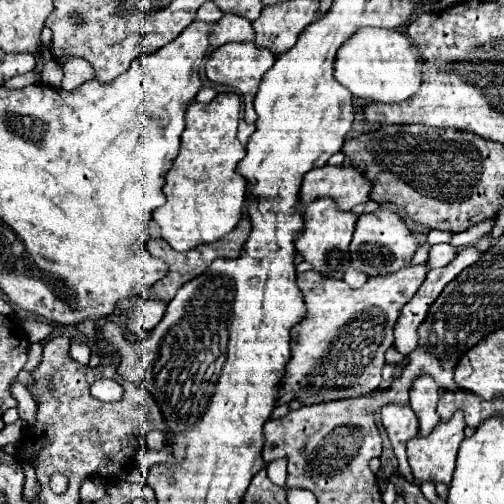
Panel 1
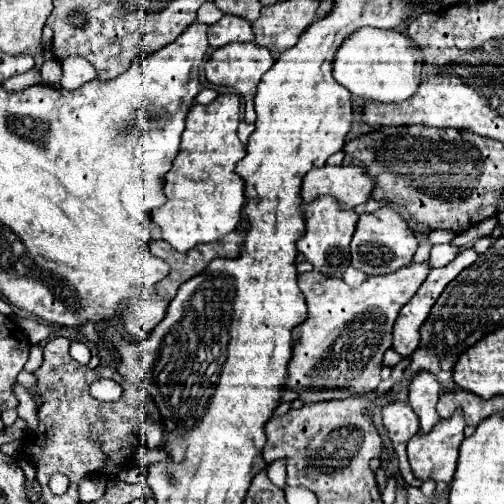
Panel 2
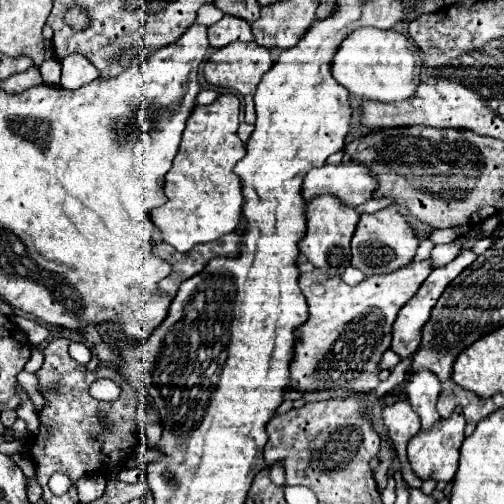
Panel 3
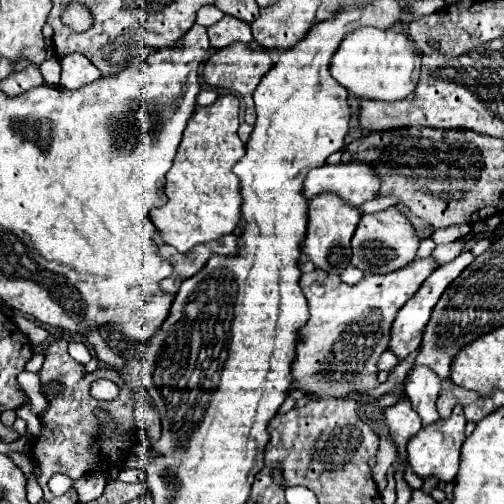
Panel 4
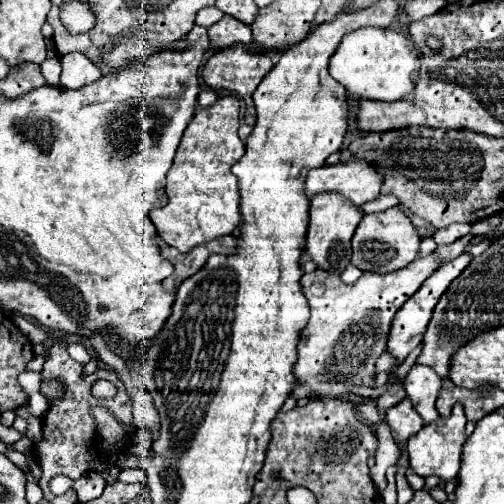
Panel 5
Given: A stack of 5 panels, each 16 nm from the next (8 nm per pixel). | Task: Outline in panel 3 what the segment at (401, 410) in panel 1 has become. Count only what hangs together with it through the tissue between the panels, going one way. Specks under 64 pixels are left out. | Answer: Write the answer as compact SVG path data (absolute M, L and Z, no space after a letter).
M394 402L390 406L384 406L382 418L384 418L384 426L388 428L388 436L392 440L396 456L400 460L402 478L408 482L408 486L420 488L422 482L416 480L414 472L410 470L408 458L406 458L406 444L412 436L420 432L420 418L416 416L416 412L410 408L408 402Z

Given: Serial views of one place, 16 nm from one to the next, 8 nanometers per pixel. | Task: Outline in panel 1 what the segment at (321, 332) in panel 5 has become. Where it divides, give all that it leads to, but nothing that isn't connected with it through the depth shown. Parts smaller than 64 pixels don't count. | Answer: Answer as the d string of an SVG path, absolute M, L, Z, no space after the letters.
M424 264L406 266L392 276L368 278L368 282L358 290L352 290L344 280L328 280L312 270L298 274L298 288L304 294L306 316L290 330L292 356L284 368L284 380L280 384L282 392L294 394L302 406L312 406L330 400L364 396L376 390L382 382L382 368L386 364L384 354L394 342L394 326L400 318L400 310L416 294L426 278L426 272Z

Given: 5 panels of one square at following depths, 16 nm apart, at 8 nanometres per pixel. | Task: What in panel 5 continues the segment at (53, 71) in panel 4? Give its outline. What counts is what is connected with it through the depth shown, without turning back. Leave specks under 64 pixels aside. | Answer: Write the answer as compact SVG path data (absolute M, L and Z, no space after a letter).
M48 58L40 64L40 70L44 74L44 78L48 80L48 84L58 86L60 84L60 60L58 58Z

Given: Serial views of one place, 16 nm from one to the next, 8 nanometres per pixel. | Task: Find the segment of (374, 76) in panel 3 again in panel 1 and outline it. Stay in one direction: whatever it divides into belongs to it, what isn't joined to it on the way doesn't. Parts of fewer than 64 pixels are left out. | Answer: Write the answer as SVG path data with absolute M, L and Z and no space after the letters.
M362 28L340 48L334 64L336 80L366 102L402 102L422 86L416 50L410 38L398 30Z

